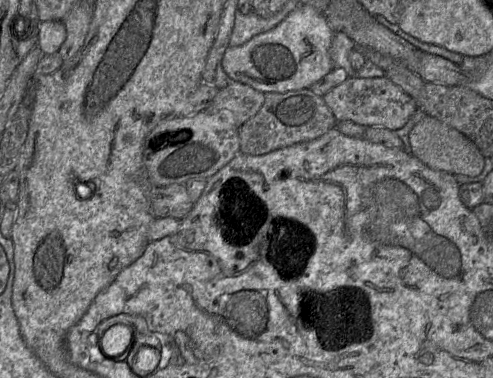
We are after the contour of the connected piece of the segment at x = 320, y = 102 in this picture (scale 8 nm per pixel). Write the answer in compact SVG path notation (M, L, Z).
M310 88L285 93L265 93L259 111L239 128L240 153L262 155L296 143L310 141L336 127L336 122L324 98Z

